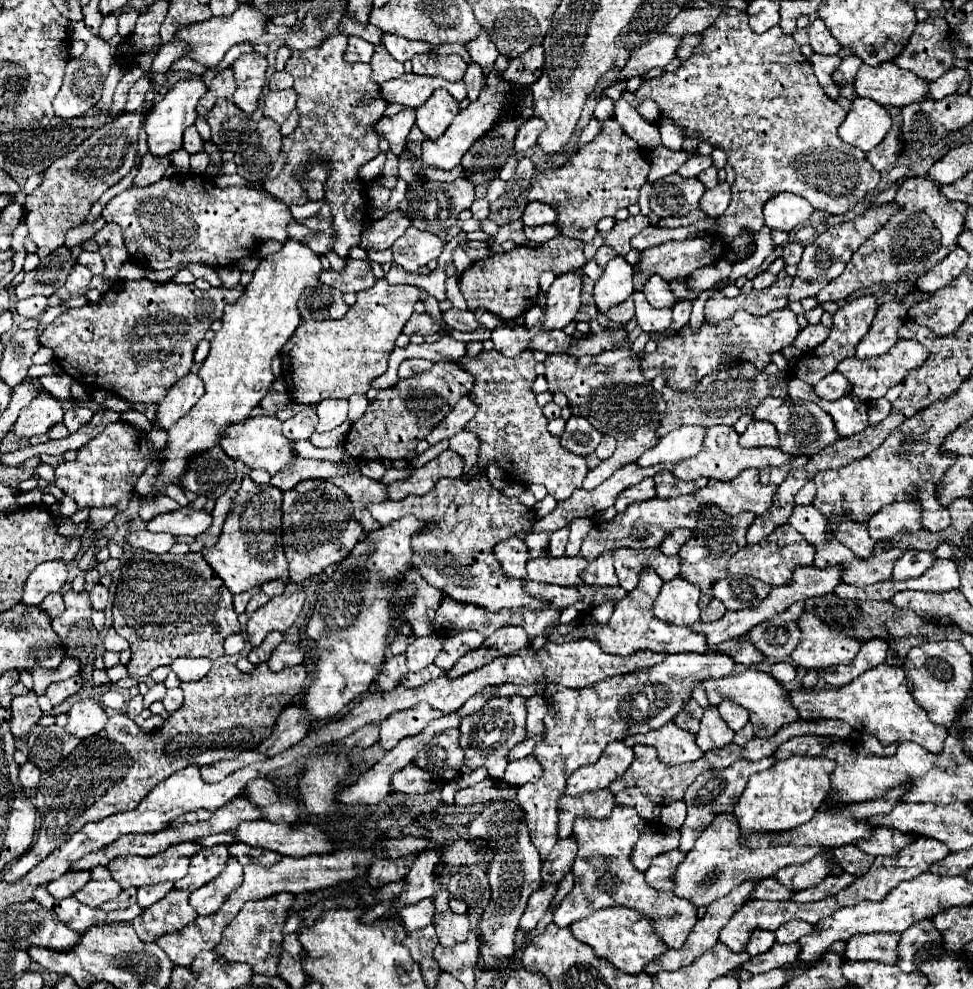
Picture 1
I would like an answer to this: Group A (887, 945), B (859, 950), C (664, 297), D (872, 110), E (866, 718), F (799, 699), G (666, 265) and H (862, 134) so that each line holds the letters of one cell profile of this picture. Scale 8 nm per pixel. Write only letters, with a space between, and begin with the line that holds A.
A B
C
D H
E F
G

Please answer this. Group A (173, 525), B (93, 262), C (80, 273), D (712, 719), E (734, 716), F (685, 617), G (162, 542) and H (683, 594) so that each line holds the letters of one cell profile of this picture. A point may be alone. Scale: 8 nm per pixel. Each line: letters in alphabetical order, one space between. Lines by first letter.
A
B
C
D
E
F H
G

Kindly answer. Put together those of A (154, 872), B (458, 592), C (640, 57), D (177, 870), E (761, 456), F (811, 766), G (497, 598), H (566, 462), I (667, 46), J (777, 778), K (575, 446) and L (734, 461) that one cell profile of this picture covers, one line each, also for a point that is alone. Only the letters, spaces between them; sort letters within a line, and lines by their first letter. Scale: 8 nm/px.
A D
B G
C I
E L
F J
H
K

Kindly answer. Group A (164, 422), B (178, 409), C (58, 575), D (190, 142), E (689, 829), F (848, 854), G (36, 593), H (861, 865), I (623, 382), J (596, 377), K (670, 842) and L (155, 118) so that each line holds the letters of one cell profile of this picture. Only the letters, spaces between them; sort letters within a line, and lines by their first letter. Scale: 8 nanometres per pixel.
A B
C G
D
E
F H
I J
K
L

